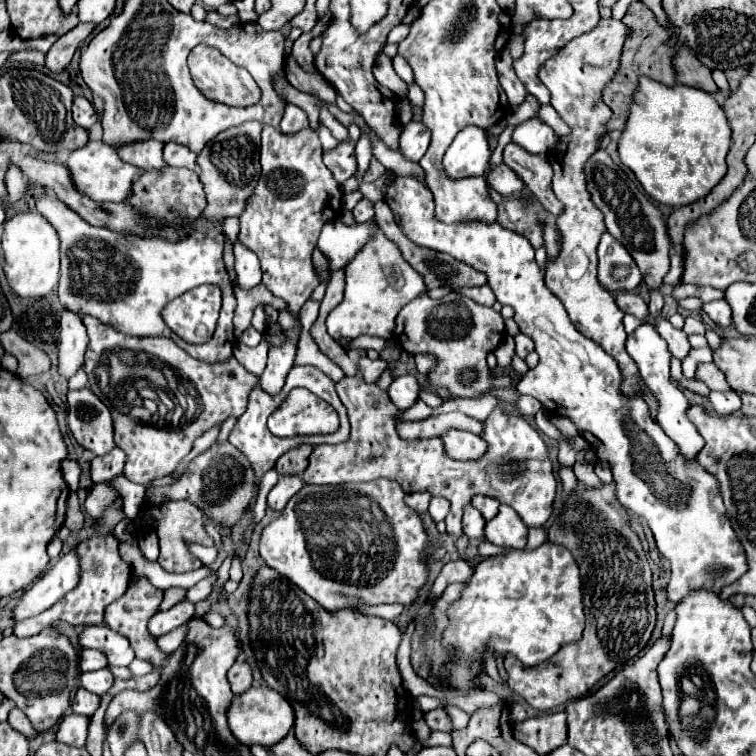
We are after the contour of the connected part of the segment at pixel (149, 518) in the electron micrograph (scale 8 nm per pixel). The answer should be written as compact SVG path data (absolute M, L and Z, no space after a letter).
M167 501L167 503L145 503L143 509L139 511L137 521L141 523L143 529L153 529L157 539L159 539L159 559L157 563L167 571L167 573L185 573L185 571L195 571L203 567L201 559L197 559L189 551L189 543L199 543L205 547L213 547L213 539L205 533L203 529L203 513L197 505L191 501Z

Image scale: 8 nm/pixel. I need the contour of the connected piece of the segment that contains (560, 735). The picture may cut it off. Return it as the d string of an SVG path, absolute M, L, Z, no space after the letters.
M553 713L545 717L533 717L513 727L515 737L535 749L539 755L547 755L553 749L567 743L567 715Z

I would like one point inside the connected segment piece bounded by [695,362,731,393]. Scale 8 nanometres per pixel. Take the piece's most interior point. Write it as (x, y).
(711, 375)

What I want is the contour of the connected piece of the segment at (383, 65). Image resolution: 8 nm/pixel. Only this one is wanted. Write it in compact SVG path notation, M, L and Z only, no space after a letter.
M377 57L373 75L375 75L375 79L377 79L379 85L391 89L397 97L403 99L403 97L407 95L407 85L405 85L403 79L393 71L393 65L391 65L391 59L389 59L389 57Z

